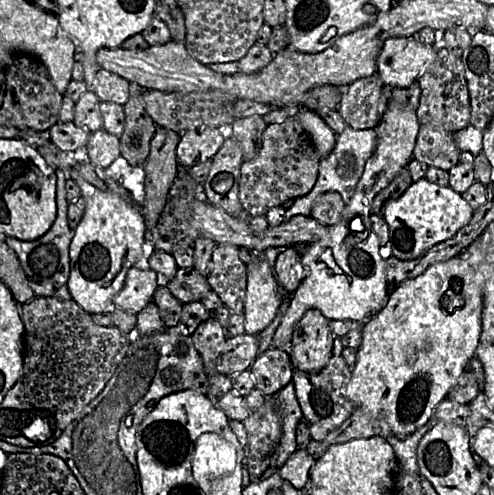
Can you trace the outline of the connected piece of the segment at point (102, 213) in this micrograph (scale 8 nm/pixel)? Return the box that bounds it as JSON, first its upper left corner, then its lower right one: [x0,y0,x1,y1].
[36,141,148,314]

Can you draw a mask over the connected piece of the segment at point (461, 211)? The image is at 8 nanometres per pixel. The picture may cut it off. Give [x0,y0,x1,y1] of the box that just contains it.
[383,177,473,260]

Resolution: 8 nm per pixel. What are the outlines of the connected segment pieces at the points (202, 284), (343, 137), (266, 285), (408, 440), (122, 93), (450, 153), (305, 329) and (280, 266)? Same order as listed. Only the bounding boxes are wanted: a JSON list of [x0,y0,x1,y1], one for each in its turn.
[[162,267,211,304],[285,126,377,220],[245,254,282,335],[387,417,434,475],[92,68,131,106],[413,123,461,171],[287,309,336,373],[275,247,305,294]]

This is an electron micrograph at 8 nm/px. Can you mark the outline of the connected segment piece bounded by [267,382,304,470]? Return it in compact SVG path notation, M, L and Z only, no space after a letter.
M293 382L267 397L273 401L274 409L277 411L282 425L282 436L280 440L277 469L279 470L298 449L296 441L296 427L304 418L301 407L297 400Z

